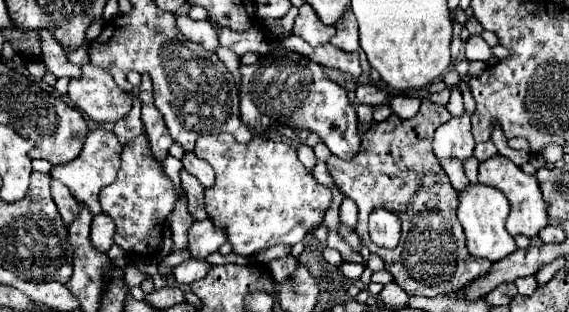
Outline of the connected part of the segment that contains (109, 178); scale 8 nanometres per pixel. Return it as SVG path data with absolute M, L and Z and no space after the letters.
M94 129L94 131L88 133L84 149L80 151L80 155L74 161L66 163L66 165L52 165L50 177L56 179L56 181L62 181L70 189L70 193L74 195L74 199L78 203L86 205L92 215L98 215L100 213L98 193L100 193L102 187L106 187L114 181L114 177L120 169L120 151L122 151L122 145L118 143L118 139L112 131Z

